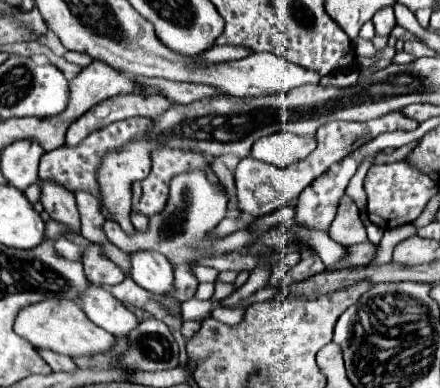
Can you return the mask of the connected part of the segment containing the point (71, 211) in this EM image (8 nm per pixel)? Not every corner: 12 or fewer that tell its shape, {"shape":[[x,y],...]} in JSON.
{"shape":[[40,180],[40,202],[50,218],[80,232],[74,194]]}

